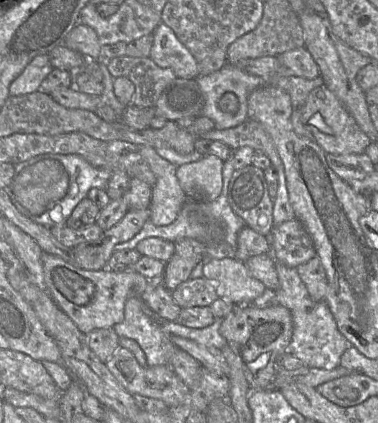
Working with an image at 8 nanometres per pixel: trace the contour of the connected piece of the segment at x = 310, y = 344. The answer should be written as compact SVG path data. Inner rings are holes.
M270 239L267 254L275 264L279 279L279 287L275 290L276 304L287 308L292 315L293 331L288 352L299 358L308 368L331 370L339 367L342 354L352 344L339 332L328 305L325 301L314 302L310 298L297 269L287 267L277 260Z

